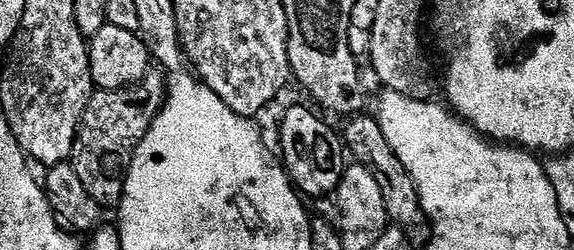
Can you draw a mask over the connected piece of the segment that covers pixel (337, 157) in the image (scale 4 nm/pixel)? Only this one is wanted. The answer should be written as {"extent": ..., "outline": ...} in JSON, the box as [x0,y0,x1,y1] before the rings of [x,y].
{"extent":[281,108,348,197],"outline":[[[290,108],[282,120],[281,159],[290,174],[290,179],[307,197],[326,196],[337,193],[338,184],[348,167],[347,145],[343,137],[334,133],[330,124],[325,124],[310,108]]]}

